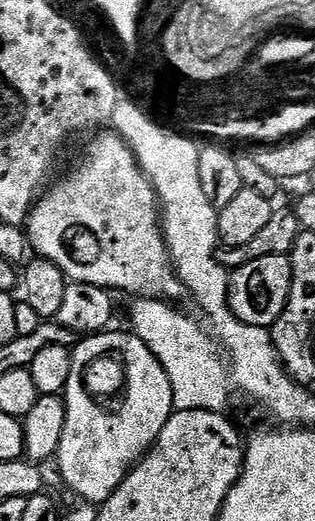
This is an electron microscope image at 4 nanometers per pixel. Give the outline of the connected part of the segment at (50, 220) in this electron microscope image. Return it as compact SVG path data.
M108 132L97 133L95 137L91 139L93 142L89 144L88 151L85 152L84 159L80 162L80 167L78 167L77 170L70 171L60 183L57 181L55 185L37 201L36 205L32 207L32 212L29 214L26 223L29 247L31 247L39 257L50 260L54 264L58 264L58 268L62 268L64 277L74 282L94 284L95 286L102 287L103 290L112 292L121 290L124 294L136 294L132 296L140 300L176 300L172 298L185 297L186 291L184 284L180 281L176 273L176 267L172 265L172 256L168 253L168 244L164 240L162 211L160 208L160 199L156 197L156 189L154 189L152 182L144 174L142 167L136 162L136 156L129 148L128 143L115 132L109 132L109 134L104 133Z

